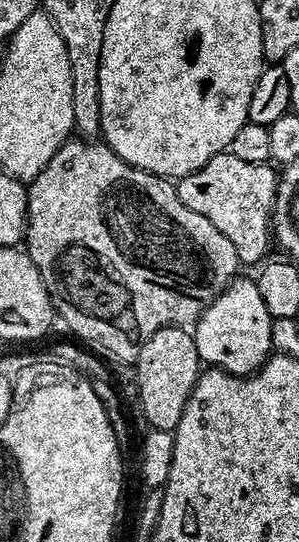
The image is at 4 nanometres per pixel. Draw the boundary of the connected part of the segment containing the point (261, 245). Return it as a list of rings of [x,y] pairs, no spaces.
[[[223,152],[176,182],[180,200],[184,200],[192,212],[200,212],[204,220],[212,220],[212,225],[232,240],[232,248],[236,248],[242,264],[261,263],[267,257],[266,249],[272,246],[272,211],[280,177],[279,171],[272,167],[265,162],[240,160],[240,156]]]

